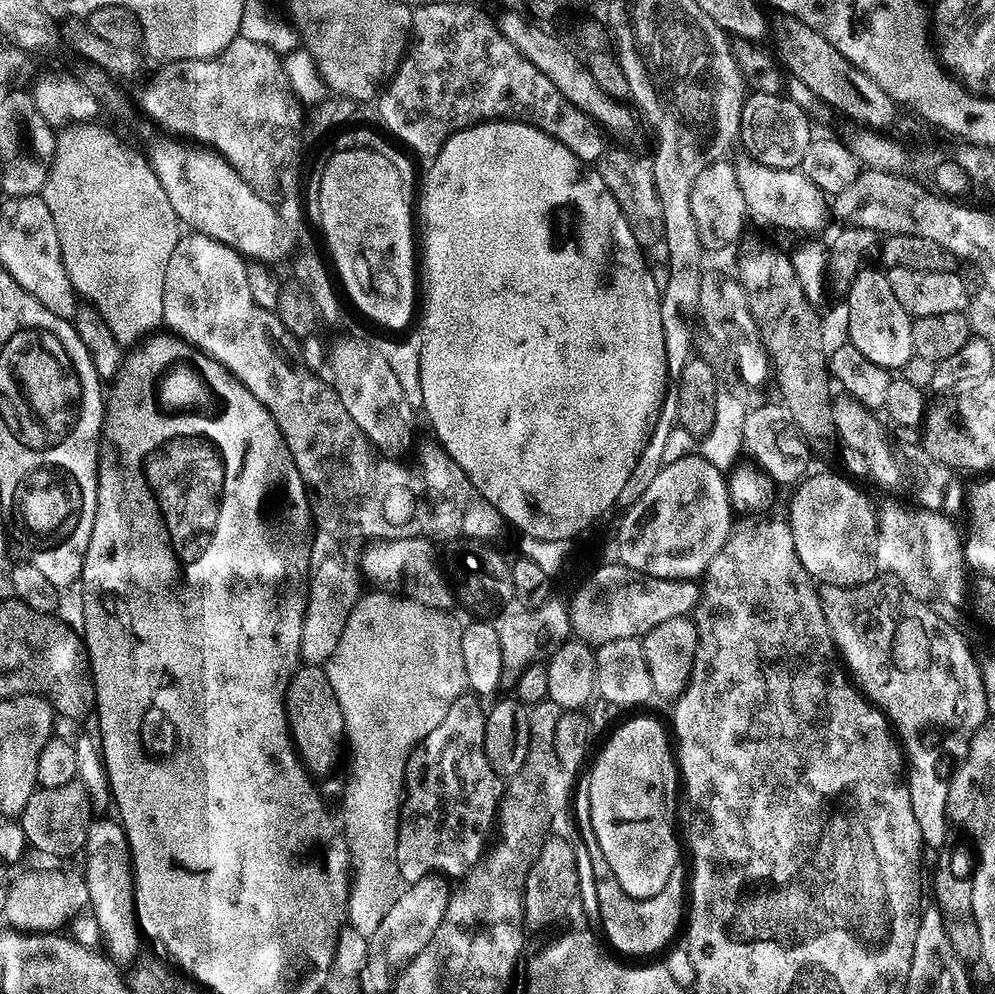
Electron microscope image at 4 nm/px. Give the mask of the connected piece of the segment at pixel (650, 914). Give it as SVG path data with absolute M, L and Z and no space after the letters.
M587 779L575 781L574 791L570 796L570 813L576 819L576 832L584 843L584 852L588 855L588 868L592 871L592 892L596 895L596 912L600 915L600 924L604 927L603 939L613 944L619 955L652 956L655 952L663 953L673 943L676 931L681 931L686 920L686 872L677 866L670 874L670 882L658 894L650 898L630 898L622 886L618 886L618 878L614 878L614 870L610 870L610 862L602 858L602 846L598 846L598 838L594 838L594 826L590 822L590 794Z

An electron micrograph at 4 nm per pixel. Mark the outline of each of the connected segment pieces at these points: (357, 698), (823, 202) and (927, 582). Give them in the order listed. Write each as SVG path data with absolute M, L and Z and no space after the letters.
M372 590L372 593L361 595L356 605L350 610L346 618L346 626L342 630L342 638L338 638L338 646L334 654L323 665L323 670L328 675L330 687L334 692L334 698L342 710L344 719L344 730L346 733L346 748L352 751L352 761L348 764L348 781L344 784L344 828L342 824L342 835L344 847L348 850L348 863L350 865L350 887L348 889L348 907L350 913L350 924L361 938L367 938L378 930L382 918L386 918L386 910L394 906L396 897L402 887L400 871L396 865L396 827L400 824L400 805L404 795L404 771L408 755L415 748L417 742L426 738L442 718L446 718L446 710L450 710L450 702L454 702L459 696L465 695L468 683L466 682L466 666L462 666L462 638L460 637L461 625L447 611L439 608L427 608L417 600L409 600L399 594L393 594L387 590Z
M740 154L736 164L734 162L734 175L738 182L738 190L742 192L742 198L746 202L746 210L749 217L760 224L769 224L772 228L785 228L788 232L808 232L804 234L816 234L816 231L830 220L830 204L823 192L810 182L799 170L774 170L770 166L762 166L757 160L753 160L747 154Z
M896 500L875 505L876 566L915 600L933 602L945 599L959 605L964 596L964 542L962 532L944 516L932 510L912 513Z

